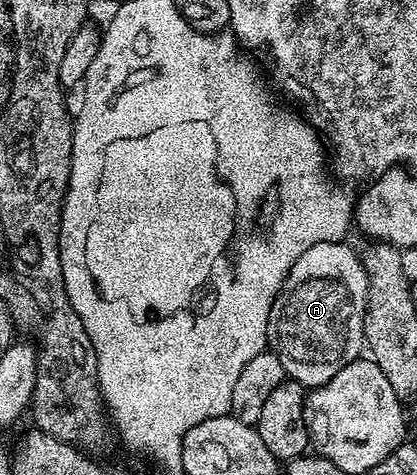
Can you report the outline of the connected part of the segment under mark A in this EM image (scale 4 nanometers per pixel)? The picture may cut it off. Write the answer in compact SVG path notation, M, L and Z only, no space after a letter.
M317 242L317 246L309 246L309 250L305 250L297 262L293 262L293 270L289 270L283 289L273 302L273 310L269 310L267 347L277 354L277 358L281 358L284 373L307 390L329 382L337 370L360 359L365 348L363 331L367 309L367 275L360 253L354 252L349 245L347 242Z

